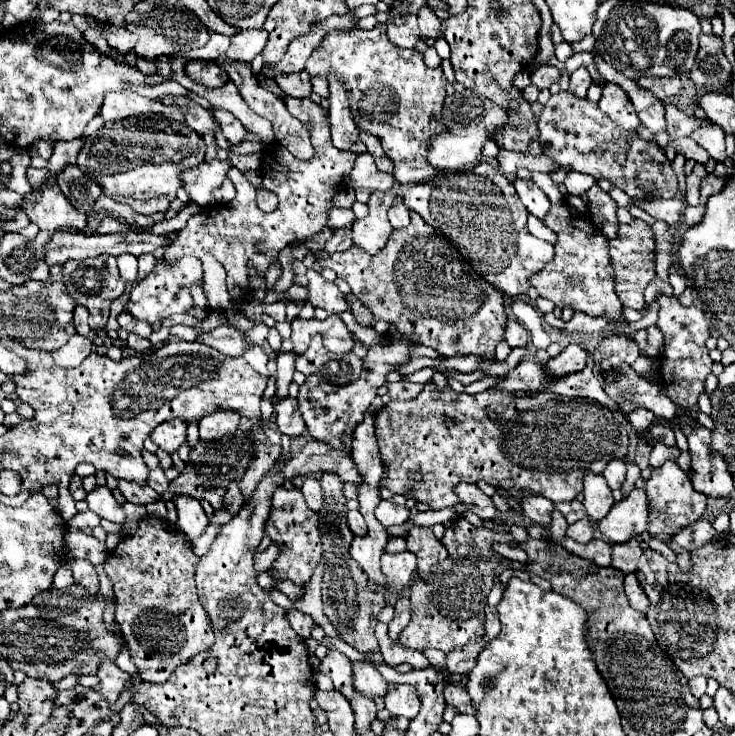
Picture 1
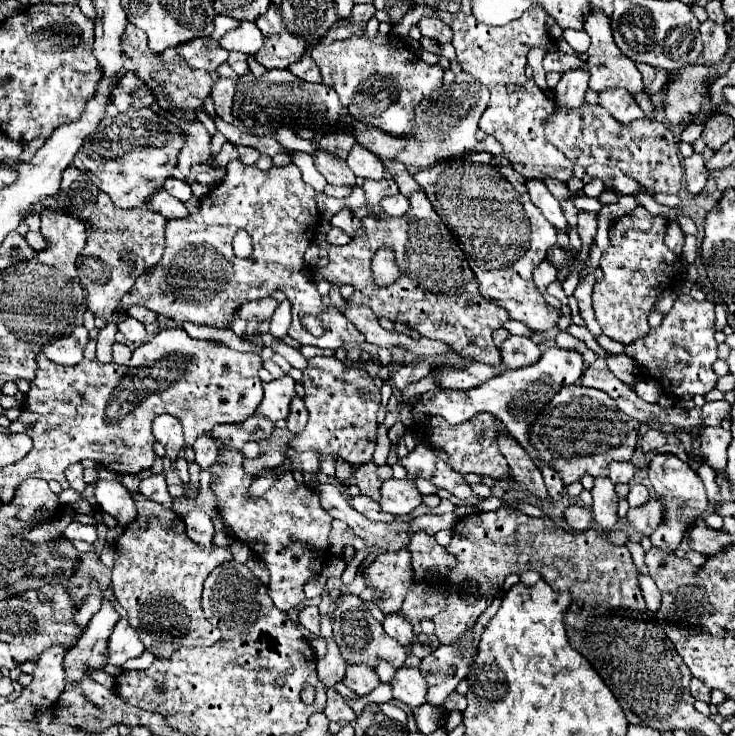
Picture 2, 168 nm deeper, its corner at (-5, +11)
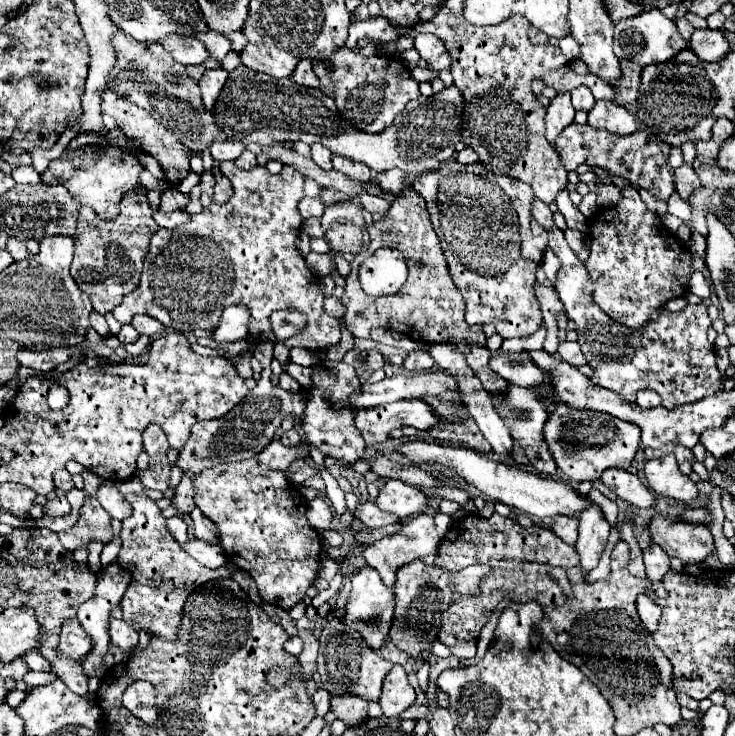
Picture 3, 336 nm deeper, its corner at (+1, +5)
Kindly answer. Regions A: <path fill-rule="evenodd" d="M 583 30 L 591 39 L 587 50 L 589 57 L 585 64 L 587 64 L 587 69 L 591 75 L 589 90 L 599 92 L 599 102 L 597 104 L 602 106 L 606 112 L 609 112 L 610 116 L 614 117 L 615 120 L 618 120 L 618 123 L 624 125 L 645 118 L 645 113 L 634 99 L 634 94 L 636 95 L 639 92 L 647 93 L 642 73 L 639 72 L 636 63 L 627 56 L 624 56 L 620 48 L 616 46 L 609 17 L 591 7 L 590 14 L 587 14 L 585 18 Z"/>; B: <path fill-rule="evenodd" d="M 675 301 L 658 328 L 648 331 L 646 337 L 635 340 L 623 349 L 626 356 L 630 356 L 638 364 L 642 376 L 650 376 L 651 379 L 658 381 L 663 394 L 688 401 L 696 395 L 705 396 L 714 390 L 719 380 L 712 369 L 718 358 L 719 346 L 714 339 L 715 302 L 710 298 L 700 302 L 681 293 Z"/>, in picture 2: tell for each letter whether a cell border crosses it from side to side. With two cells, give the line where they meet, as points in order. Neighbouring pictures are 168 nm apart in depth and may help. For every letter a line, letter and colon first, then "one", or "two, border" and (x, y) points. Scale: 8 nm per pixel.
A: two, border (599, 92), (607, 87), (623, 87), (633, 95)
B: one

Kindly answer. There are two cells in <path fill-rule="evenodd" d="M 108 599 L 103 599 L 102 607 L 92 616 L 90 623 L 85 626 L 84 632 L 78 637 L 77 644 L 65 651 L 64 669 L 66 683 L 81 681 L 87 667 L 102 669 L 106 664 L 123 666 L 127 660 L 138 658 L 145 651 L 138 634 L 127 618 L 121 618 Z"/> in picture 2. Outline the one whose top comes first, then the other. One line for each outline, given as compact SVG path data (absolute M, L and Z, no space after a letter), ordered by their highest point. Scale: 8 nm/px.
M103 599L102 607L92 616L77 644L65 651L64 669L66 683L81 681L87 667L102 669L107 664L107 642L118 622L118 612L108 599Z
M127 618L118 619L107 642L107 664L121 667L127 660L138 658L144 651L144 644L128 624Z

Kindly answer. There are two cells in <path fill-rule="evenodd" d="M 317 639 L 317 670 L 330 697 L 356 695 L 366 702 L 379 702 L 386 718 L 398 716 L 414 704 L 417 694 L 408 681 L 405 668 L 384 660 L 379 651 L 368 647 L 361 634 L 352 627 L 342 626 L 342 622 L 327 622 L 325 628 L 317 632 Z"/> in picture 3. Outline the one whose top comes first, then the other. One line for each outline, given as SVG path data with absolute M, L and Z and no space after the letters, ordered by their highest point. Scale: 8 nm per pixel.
M327 622L325 628L317 632L319 653L317 670L321 684L330 697L356 695L366 702L379 702L382 682L392 669L392 662L384 660L379 651L368 647L359 632L350 626L342 626L342 622Z
M392 665L392 669L384 677L379 704L382 715L386 718L395 717L410 708L416 700L415 687L411 686L405 668Z

